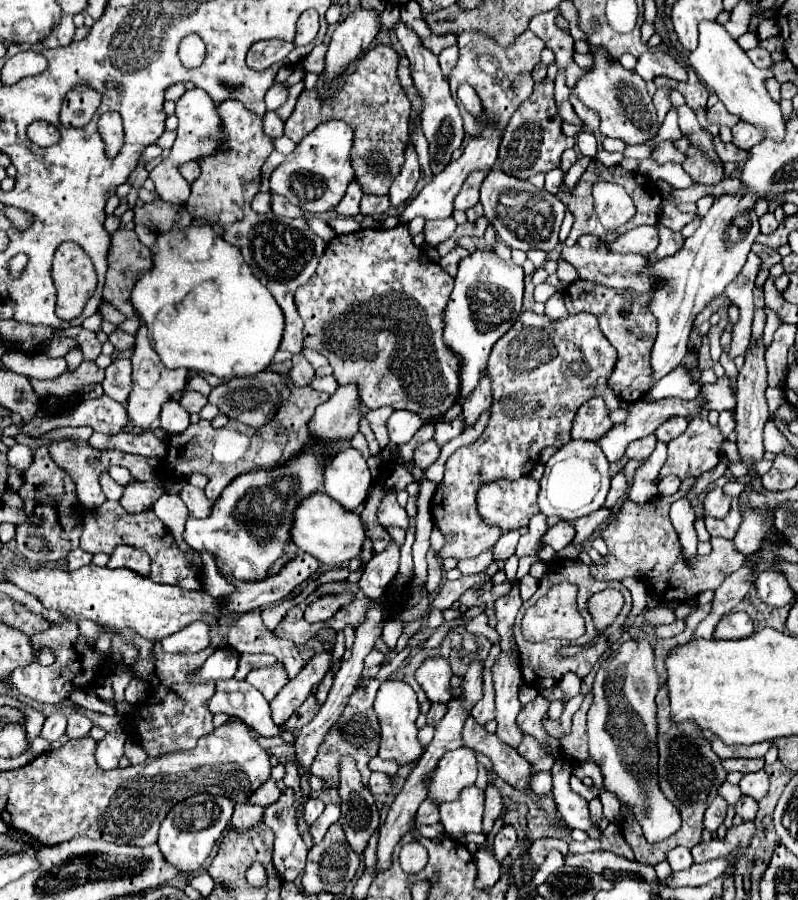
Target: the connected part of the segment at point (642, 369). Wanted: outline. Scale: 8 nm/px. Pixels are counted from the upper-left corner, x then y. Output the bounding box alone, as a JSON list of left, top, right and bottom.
[563,280,657,404]

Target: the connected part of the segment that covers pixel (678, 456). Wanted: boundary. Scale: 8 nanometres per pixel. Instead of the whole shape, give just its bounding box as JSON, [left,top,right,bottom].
[659,416,723,480]

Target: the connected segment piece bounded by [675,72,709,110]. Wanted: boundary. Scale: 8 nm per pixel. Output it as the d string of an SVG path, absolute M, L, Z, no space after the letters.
M693 72L693 76L689 76L689 82L679 82L679 88L675 88L675 90L679 90L685 96L689 108L693 108L693 110L707 108L709 90L705 88L705 84L701 84L701 80L695 72Z

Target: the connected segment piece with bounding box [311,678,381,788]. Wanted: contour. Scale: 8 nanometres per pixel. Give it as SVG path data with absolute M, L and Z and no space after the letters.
M373 678L373 680L365 682L365 684L359 684L357 690L351 694L349 704L347 704L345 712L341 714L339 722L329 730L329 734L321 742L317 758L315 758L313 766L311 766L311 774L323 778L327 788L335 788L337 782L339 782L341 756L353 756L355 762L357 762L357 768L359 768L359 772L363 776L363 782L369 780L369 774L371 774L369 760L373 756L377 756L377 750L379 750L379 722L377 722L377 716L373 712L373 700L375 700L375 692L377 692L379 686L381 686L381 682L377 678Z

